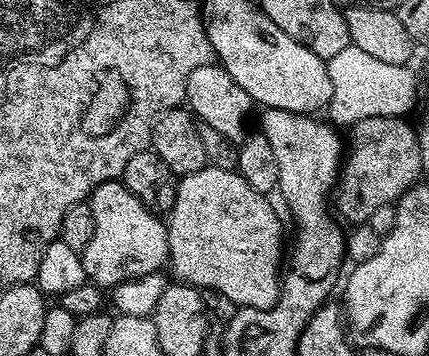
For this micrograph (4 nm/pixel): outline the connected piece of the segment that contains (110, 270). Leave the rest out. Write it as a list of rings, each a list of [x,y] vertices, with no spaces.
[[[120,180],[100,185],[90,195],[87,204],[93,216],[93,234],[81,258],[86,278],[92,284],[109,291],[125,281],[156,273],[166,264],[169,256],[166,222],[158,214],[152,213],[135,195],[131,195]]]

